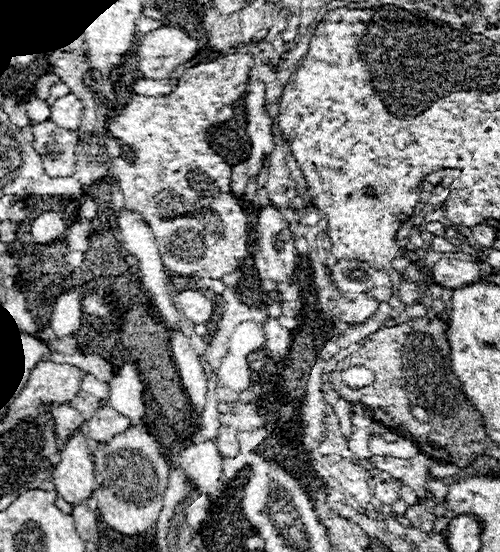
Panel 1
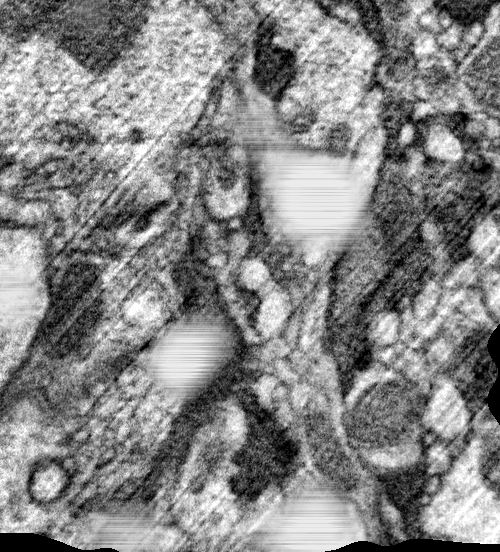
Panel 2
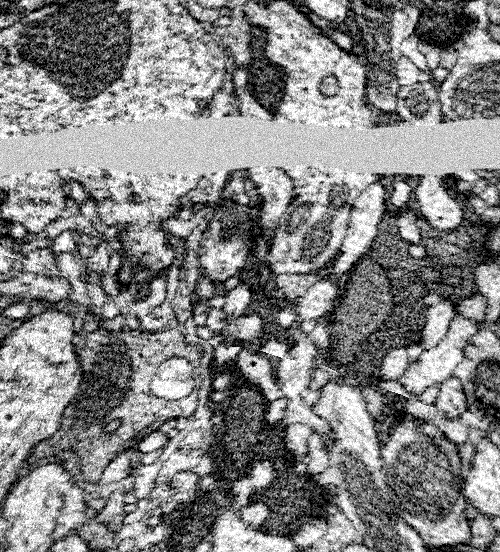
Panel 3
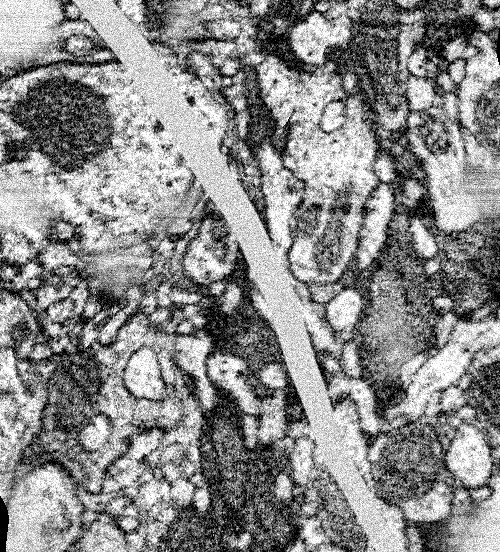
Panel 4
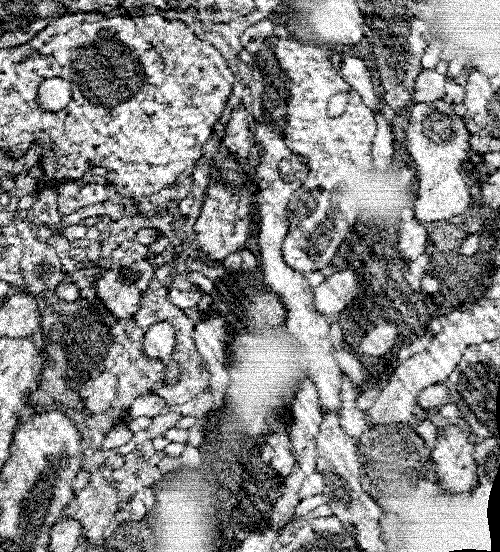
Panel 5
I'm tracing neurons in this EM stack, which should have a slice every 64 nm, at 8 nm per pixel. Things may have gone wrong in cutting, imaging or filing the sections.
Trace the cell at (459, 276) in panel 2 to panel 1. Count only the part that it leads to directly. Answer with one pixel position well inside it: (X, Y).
(89, 362)

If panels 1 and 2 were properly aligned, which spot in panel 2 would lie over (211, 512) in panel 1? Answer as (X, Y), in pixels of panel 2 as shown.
(281, 434)

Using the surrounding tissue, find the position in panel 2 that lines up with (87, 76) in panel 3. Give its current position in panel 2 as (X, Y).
(101, 46)

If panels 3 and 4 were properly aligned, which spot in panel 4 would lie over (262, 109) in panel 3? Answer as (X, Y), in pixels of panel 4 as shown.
(271, 151)

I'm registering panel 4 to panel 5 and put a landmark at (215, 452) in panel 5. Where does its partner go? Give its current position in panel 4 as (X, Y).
(223, 484)

